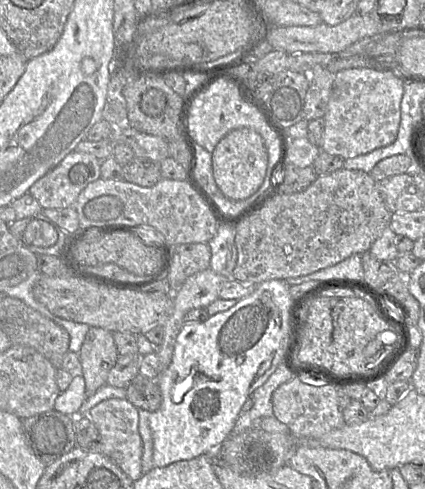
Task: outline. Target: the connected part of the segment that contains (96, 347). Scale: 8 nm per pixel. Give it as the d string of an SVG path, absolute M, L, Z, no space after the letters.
M90 326L79 351L86 397L106 384L108 373L118 356L113 333L101 327Z

